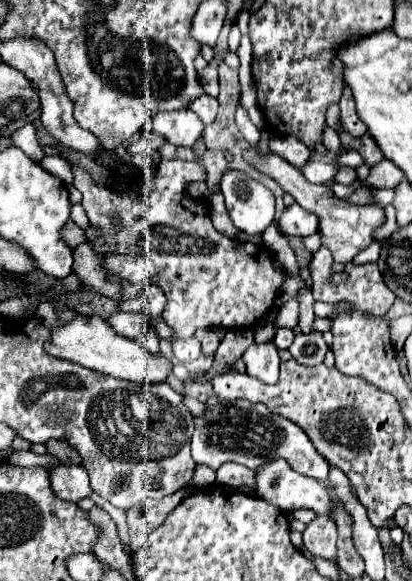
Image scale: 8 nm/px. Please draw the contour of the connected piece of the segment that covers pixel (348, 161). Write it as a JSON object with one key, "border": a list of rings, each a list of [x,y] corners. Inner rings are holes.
{"border":[[[351,150],[349,154],[337,156],[337,158],[333,160],[333,164],[335,164],[335,166],[351,166],[351,168],[357,168],[359,164],[363,164],[363,160],[361,160],[361,156],[359,156],[357,150]]]}

